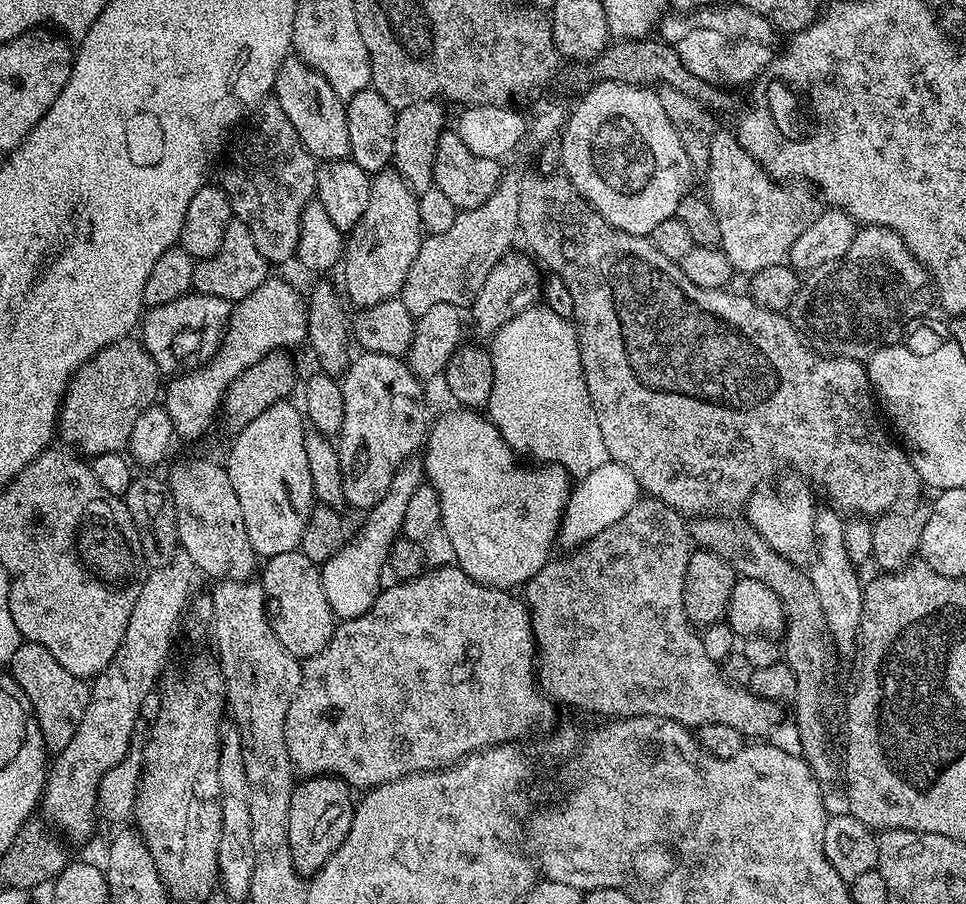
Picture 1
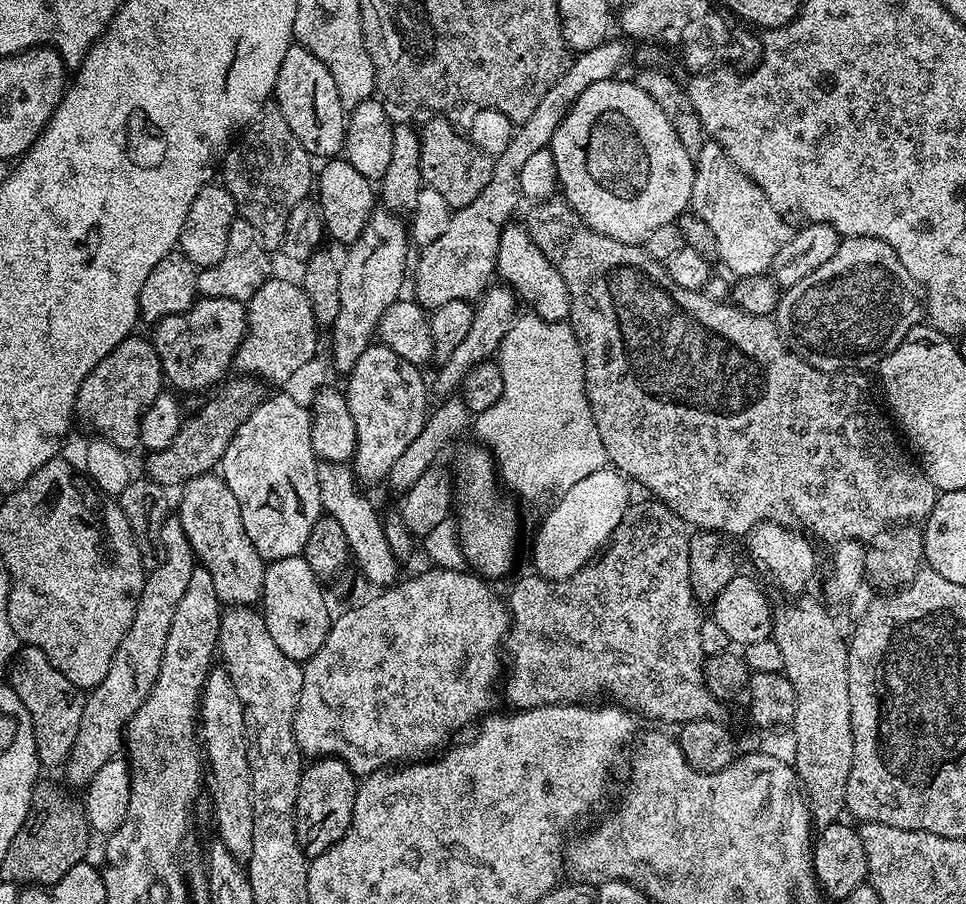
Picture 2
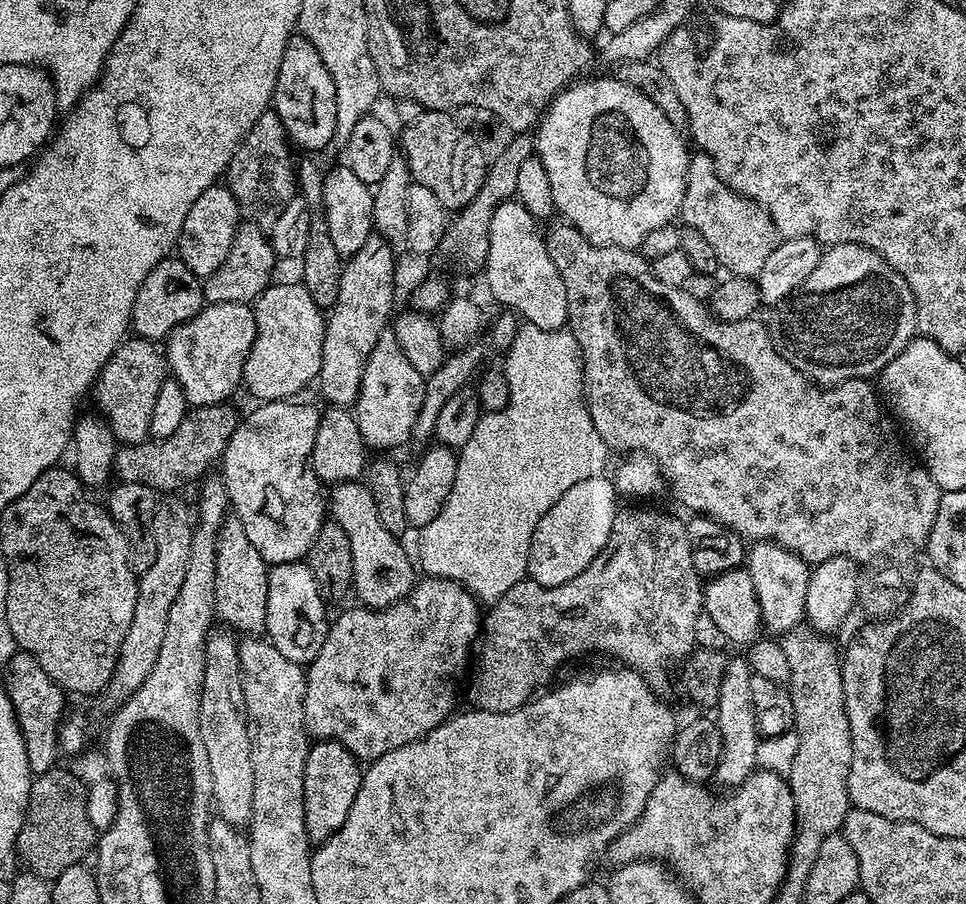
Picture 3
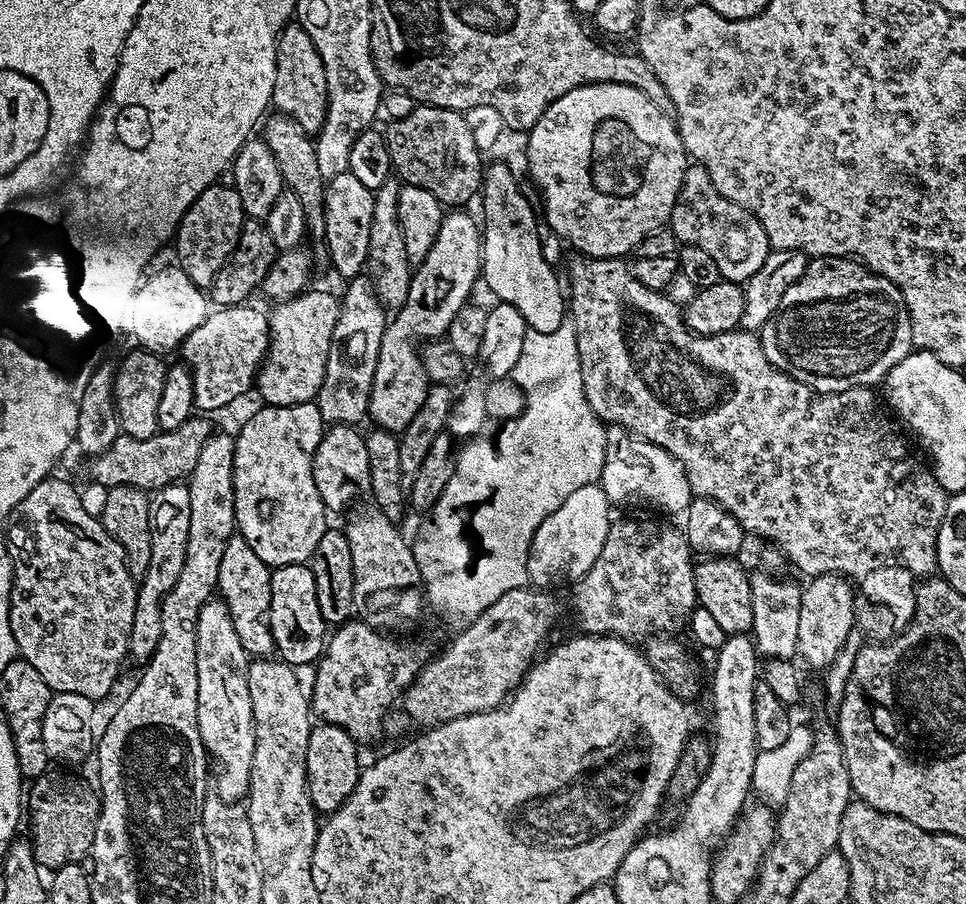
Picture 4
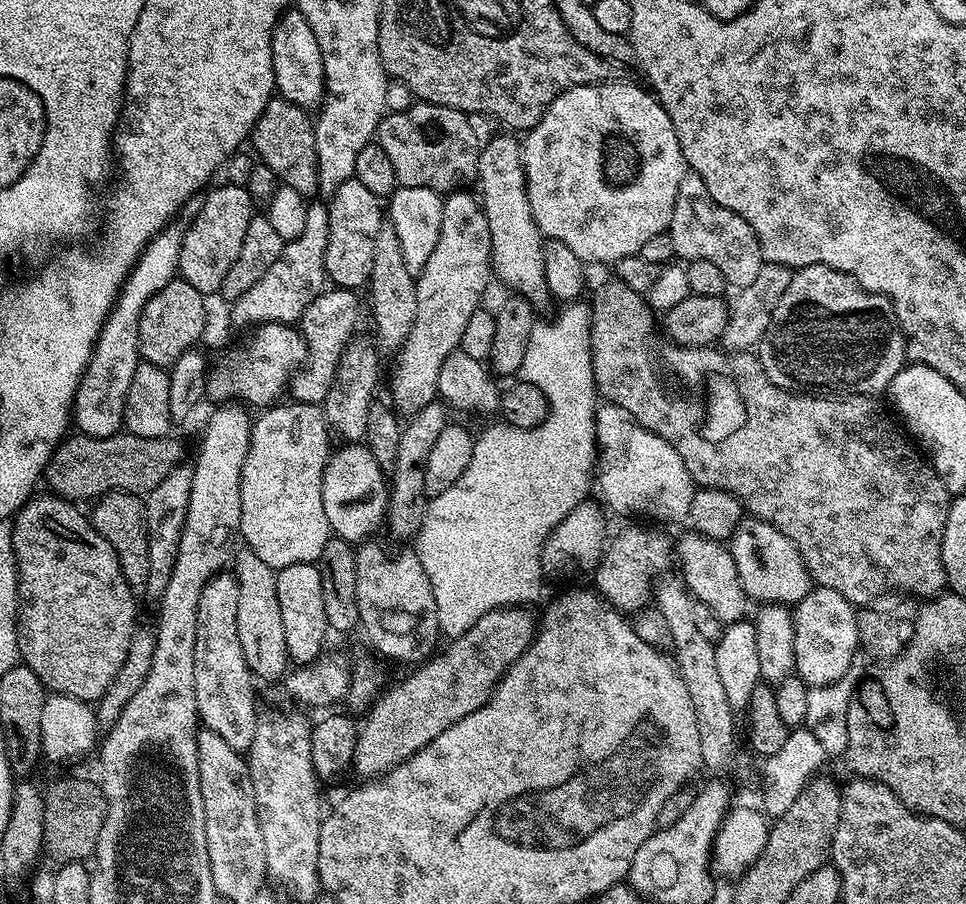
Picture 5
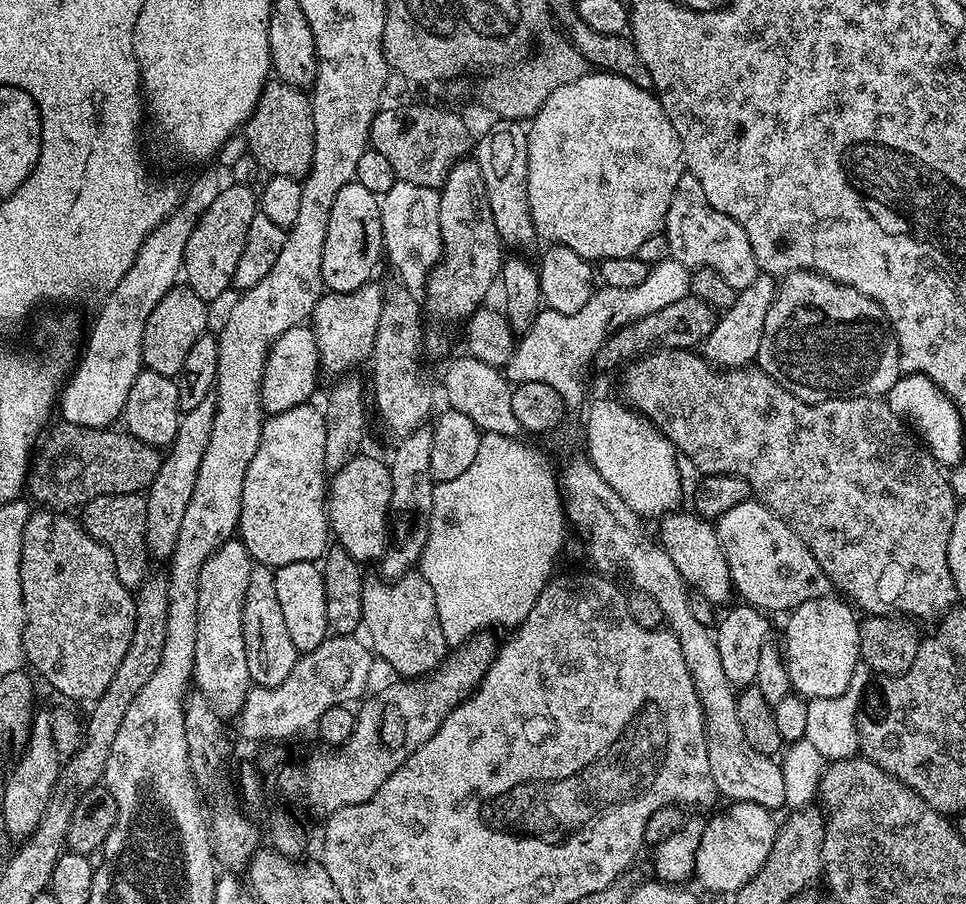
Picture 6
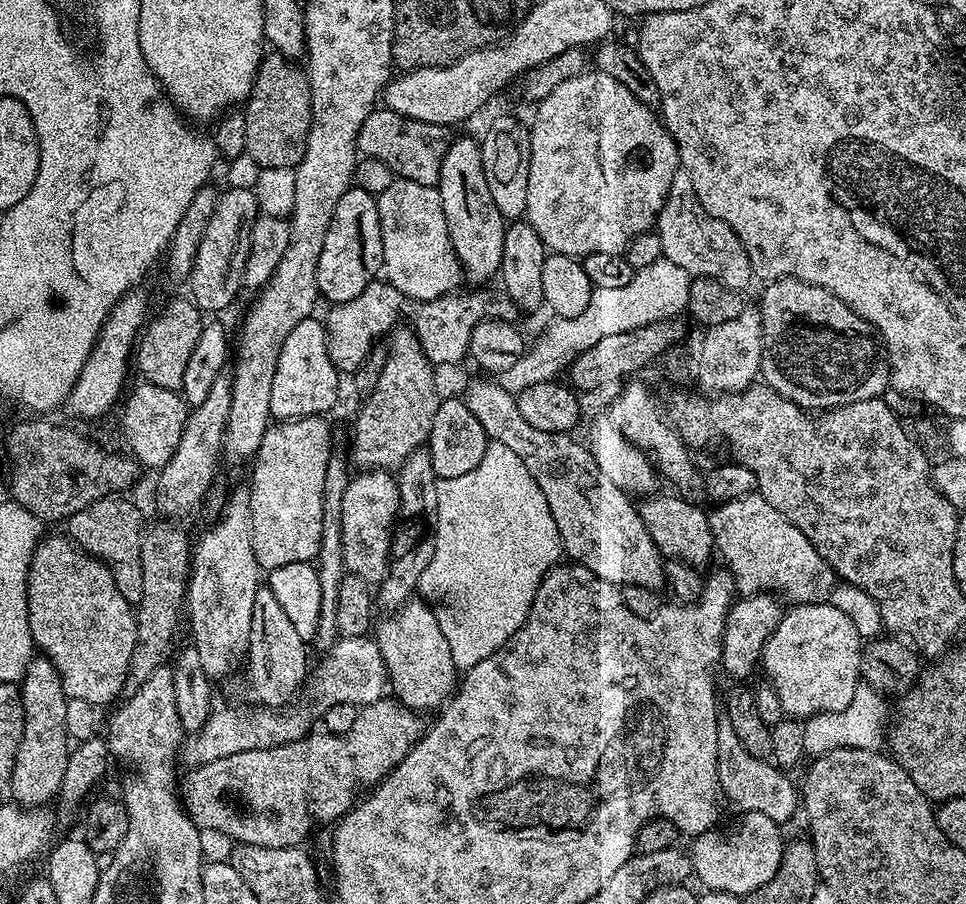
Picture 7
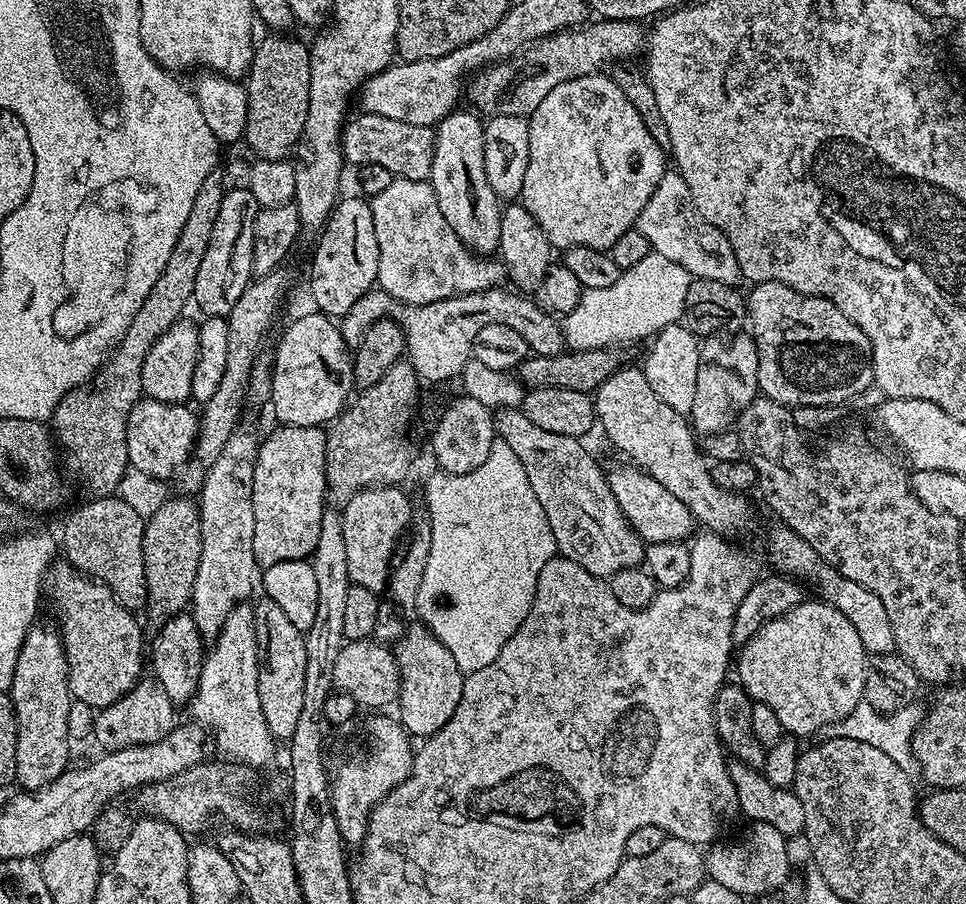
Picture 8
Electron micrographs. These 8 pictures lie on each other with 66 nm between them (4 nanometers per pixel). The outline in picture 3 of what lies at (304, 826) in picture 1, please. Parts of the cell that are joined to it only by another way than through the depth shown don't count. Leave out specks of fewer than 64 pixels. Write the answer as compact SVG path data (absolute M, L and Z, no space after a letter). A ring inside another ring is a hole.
M316 740L309 747L304 763L304 817L306 834L313 845L327 842L342 826L342 822L346 822L346 814L350 814L354 798L358 798L361 775L361 761L350 754L342 742Z

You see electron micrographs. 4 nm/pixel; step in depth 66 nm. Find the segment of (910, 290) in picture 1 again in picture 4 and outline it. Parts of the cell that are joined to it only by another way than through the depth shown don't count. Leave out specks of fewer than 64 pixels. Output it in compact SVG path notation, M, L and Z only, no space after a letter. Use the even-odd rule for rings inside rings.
M818 256L809 259L805 266L805 272L782 294L781 301L778 308L774 310L772 319L765 322L758 335L762 350L766 354L766 358L770 358L772 365L785 372L790 378L810 386L815 392L841 392L851 388L867 388L879 385L886 378L886 374L890 374L890 370L894 370L894 366L898 366L898 362L902 362L902 358L906 358L914 348L910 318L898 286L894 286L894 282L890 282L885 276L879 276L878 273L870 271L860 261L847 256Z

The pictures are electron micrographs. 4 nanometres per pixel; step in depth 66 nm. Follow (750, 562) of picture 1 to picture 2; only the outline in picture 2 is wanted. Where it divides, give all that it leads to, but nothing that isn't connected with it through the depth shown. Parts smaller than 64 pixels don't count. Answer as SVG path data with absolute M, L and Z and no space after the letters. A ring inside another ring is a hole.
M797 595L793 604L788 604L782 612L775 613L770 638L778 642L778 650L782 653L783 674L790 678L790 686L794 686L796 705L790 729L797 747L794 761L796 777L800 780L800 787L804 789L810 819L817 829L822 829L837 823L841 819L840 811L845 811L846 782L850 778L850 766L854 762L853 730L850 726L849 658L845 635L842 636L823 604L808 595Z

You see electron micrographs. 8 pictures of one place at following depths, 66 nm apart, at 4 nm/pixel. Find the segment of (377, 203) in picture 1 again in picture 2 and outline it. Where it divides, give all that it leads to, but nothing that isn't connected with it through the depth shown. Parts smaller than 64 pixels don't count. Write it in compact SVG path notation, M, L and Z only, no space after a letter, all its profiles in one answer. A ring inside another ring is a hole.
M387 210L373 211L366 222L362 234L352 244L347 245L345 256L340 265L340 285L342 307L338 309L338 318L330 329L332 335L332 364L343 374L351 373L358 358L373 343L377 335L380 319L386 310L401 299L404 288L404 271L409 271L408 248L410 232L399 215Z

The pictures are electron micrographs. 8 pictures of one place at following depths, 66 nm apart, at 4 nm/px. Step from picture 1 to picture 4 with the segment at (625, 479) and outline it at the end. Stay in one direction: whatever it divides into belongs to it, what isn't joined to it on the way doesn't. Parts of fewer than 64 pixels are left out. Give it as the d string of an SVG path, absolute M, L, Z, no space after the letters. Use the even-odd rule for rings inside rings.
M587 484L574 490L535 531L527 560L529 583L541 590L554 590L556 586L567 587L584 577L605 546L612 523L610 510L612 504L601 485Z

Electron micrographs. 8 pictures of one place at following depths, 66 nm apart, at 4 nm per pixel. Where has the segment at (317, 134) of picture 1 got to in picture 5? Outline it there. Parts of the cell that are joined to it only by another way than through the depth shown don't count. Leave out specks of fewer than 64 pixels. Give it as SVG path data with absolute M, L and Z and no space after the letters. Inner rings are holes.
M292 6L280 13L272 31L272 69L274 70L275 91L279 99L294 102L294 106L305 110L319 109L324 98L324 67L318 38L310 30L310 22Z

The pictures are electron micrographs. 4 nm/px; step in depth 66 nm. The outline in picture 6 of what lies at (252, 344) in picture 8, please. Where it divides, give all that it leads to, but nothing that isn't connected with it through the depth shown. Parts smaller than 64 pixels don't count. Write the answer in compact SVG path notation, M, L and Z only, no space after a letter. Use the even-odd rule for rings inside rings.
M210 398L194 406L194 410L181 415L178 434L172 439L161 468L146 491L146 546L153 561L166 562L174 554L178 530L182 530L182 518L186 514L186 506L190 506L194 482L198 479L198 468L202 466L202 456L206 454L206 445L210 442L210 430L214 430L215 413L216 401Z

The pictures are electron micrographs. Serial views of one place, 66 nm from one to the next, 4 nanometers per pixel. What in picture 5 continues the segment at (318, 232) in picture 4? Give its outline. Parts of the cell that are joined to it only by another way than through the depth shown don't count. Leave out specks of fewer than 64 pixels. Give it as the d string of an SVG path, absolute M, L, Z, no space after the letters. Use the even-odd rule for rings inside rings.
M269 100L266 110L252 127L250 144L256 147L260 155L259 163L270 169L280 184L294 186L294 190L306 198L315 197L319 193L316 129L313 117L305 109L294 106L294 102L289 100Z

